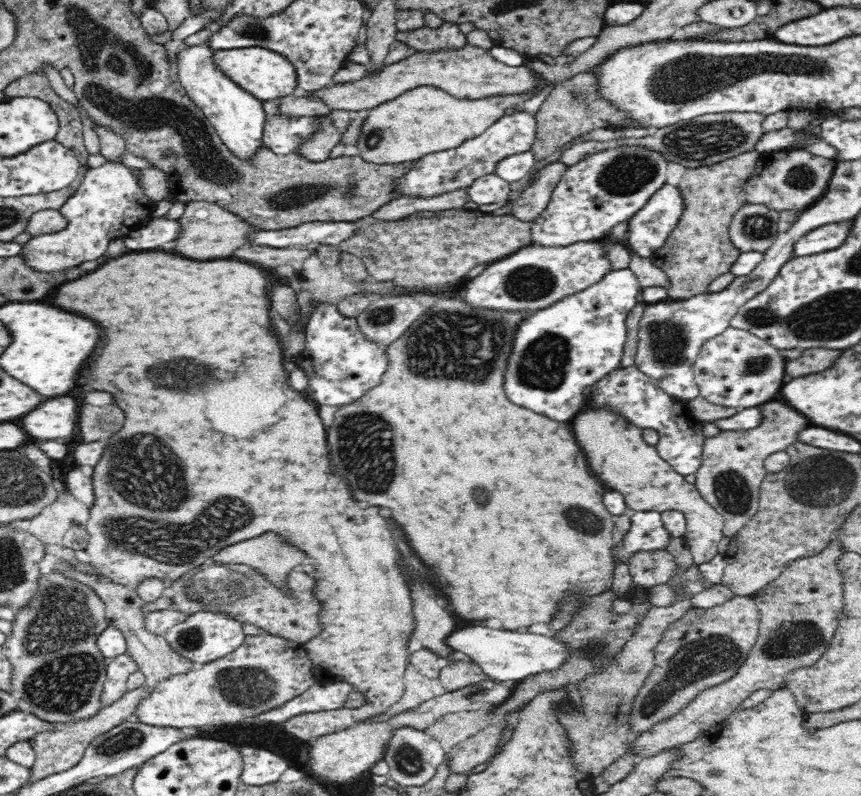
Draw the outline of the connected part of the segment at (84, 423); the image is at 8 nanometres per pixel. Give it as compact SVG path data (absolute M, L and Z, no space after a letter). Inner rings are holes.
M84 404L80 410L80 434L84 442L94 442L114 436L124 426L124 412L116 406L92 406Z

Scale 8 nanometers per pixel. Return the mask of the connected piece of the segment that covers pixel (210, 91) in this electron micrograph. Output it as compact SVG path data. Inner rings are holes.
M206 42L194 46L184 45L176 56L177 75L187 95L202 110L224 144L238 158L246 160L263 146L261 138L266 118L264 104L220 70L213 57L215 52Z

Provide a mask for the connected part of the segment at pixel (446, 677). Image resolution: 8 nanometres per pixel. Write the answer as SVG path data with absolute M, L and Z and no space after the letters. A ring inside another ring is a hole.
M448 659L448 662L449 664L442 668L439 675L439 680L446 687L446 691L458 691L490 679L473 661Z

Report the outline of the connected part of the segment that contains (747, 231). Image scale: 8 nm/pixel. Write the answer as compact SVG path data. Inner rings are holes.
M746 202L739 208L729 228L729 240L740 252L766 252L777 239L780 214L766 204Z

